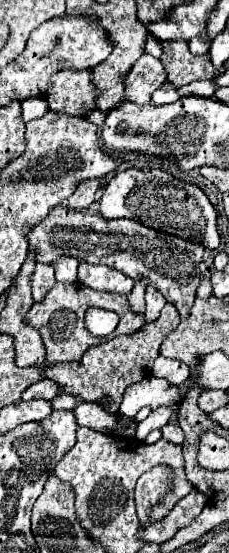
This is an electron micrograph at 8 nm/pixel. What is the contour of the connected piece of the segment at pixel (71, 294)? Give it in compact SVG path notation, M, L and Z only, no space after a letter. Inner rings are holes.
M56 283L46 293L46 297L40 303L34 303L32 305L32 309L28 311L26 321L40 331L42 341L44 341L44 347L46 347L46 357L48 357L48 363L50 365L52 363L62 363L62 361L80 361L86 349L90 349L94 345L100 345L100 343L104 343L108 339L114 339L118 335L132 335L132 333L144 329L144 325L146 325L144 315L134 313L130 309L128 299L124 295L94 291L94 289L90 289L90 287L82 285L82 283ZM90 307L110 309L110 311L114 311L114 313L120 315L120 323L114 329L114 333L110 333L108 337L94 337L86 329L84 315L86 315L86 309L90 309Z

